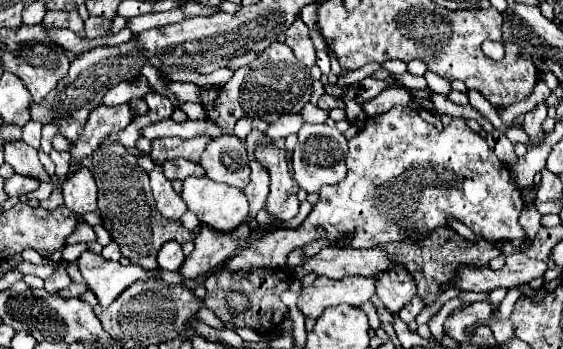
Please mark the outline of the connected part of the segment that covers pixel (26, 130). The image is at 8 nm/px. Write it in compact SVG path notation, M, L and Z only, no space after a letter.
M31 119L31 121L29 121L25 127L23 127L23 137L21 137L21 139L23 139L25 143L29 143L31 147L37 147L37 149L39 149L41 127L43 127L43 125L41 125L39 121L33 121L33 119Z

